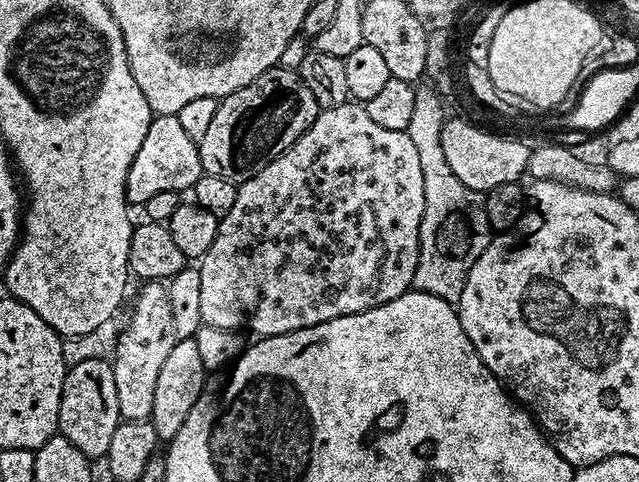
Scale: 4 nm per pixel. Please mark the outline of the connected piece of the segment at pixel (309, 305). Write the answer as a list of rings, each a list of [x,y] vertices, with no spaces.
[[[357,101],[318,110],[315,121],[305,130],[303,137],[296,139],[283,154],[275,157],[275,161],[259,169],[255,177],[238,186],[235,206],[219,220],[215,241],[211,241],[211,249],[207,249],[207,253],[199,260],[201,322],[206,327],[232,331],[244,329],[246,332],[254,331],[254,336],[264,337],[291,333],[295,329],[319,325],[323,321],[331,321],[335,317],[351,313],[363,313],[387,301],[395,301],[395,297],[413,287],[415,269],[419,267],[421,222],[424,212],[423,165],[419,165],[419,152],[415,149],[415,141],[411,141],[408,131],[383,129],[383,125],[376,123],[367,114],[367,109]]]

